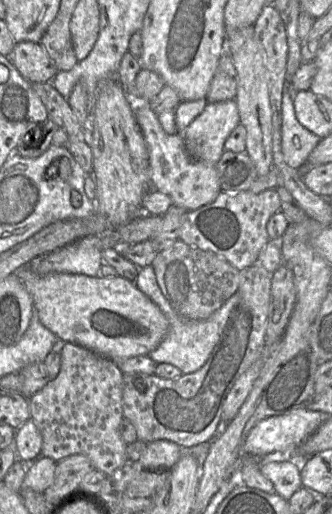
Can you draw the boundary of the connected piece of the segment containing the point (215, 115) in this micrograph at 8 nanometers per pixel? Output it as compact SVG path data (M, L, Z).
M235 99L207 102L204 110L182 133L191 159L216 165L225 150L227 137L239 121Z

